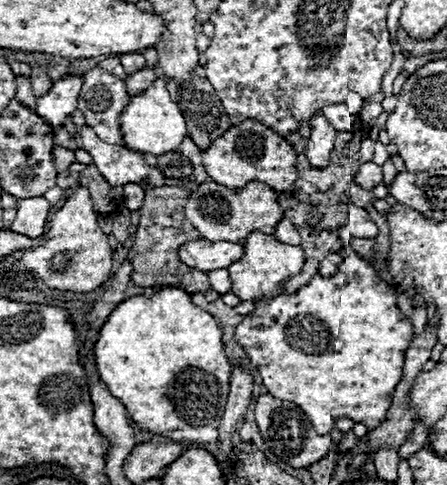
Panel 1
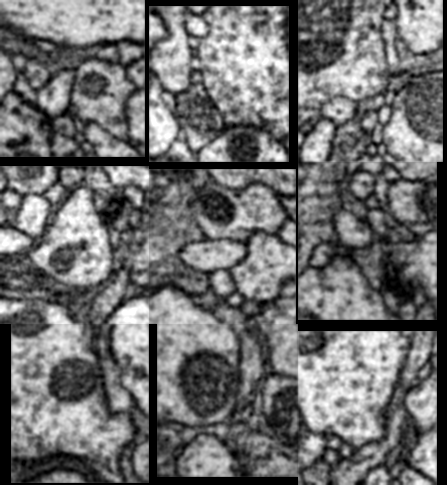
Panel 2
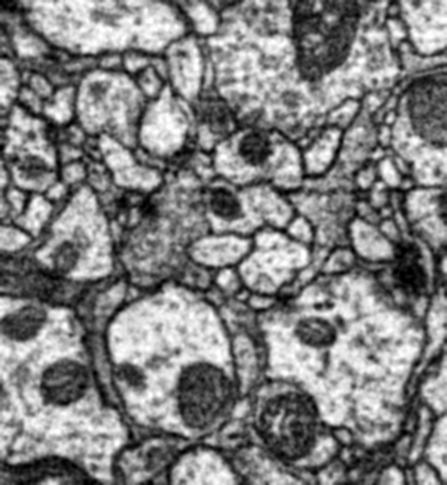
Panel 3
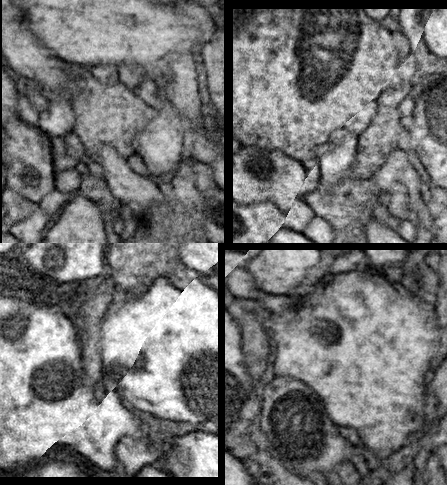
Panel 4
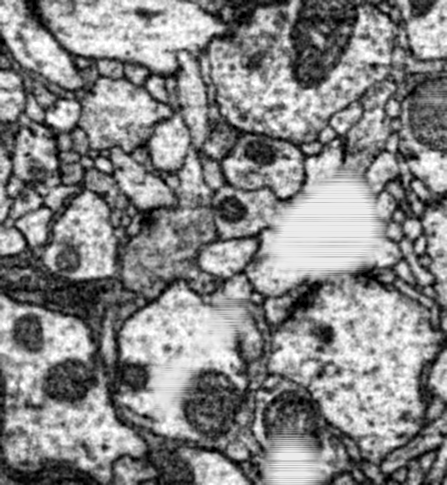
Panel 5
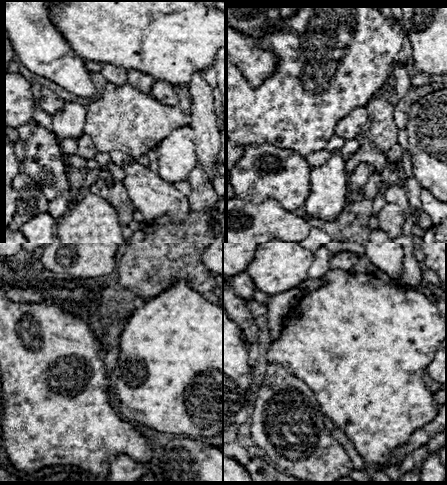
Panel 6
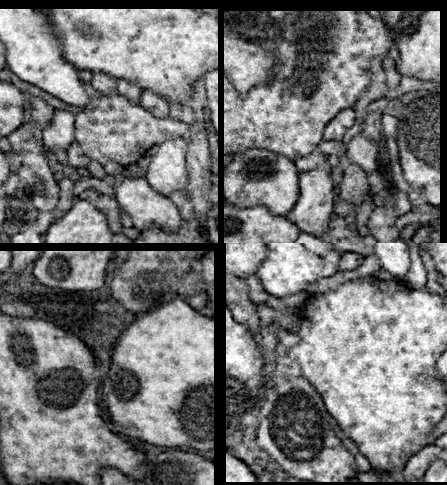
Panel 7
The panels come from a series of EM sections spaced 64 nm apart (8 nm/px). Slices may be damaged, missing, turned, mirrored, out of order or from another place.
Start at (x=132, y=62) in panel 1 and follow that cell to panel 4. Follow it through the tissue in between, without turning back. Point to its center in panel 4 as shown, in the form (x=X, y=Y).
(x=132, y=77)

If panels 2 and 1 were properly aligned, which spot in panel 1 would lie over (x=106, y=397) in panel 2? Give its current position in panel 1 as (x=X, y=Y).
(x=95, y=408)

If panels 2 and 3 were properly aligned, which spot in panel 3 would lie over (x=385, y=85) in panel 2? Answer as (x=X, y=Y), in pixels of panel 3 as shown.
(x=389, y=85)

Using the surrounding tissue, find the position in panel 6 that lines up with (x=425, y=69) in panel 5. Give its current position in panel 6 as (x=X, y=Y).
(x=429, y=77)

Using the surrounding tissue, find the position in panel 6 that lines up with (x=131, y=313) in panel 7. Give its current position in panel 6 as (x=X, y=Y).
(x=139, y=300)

